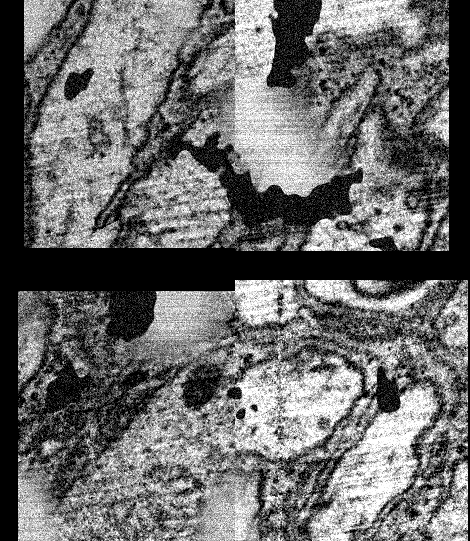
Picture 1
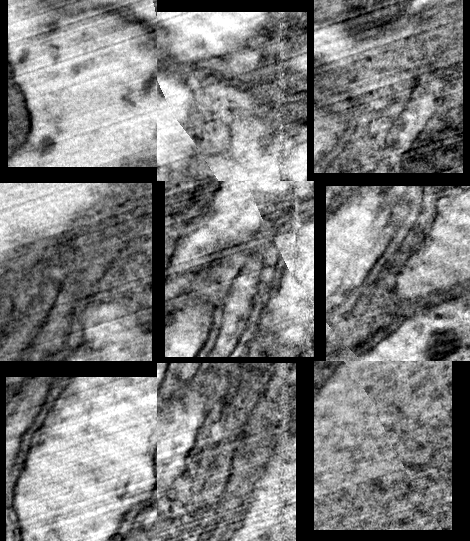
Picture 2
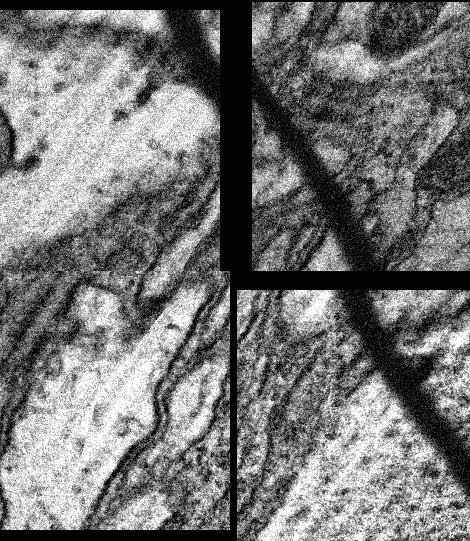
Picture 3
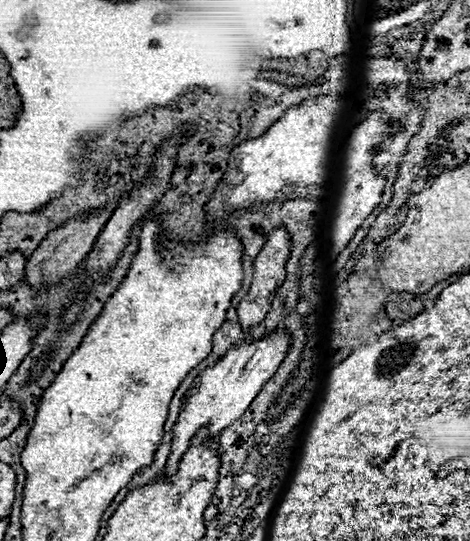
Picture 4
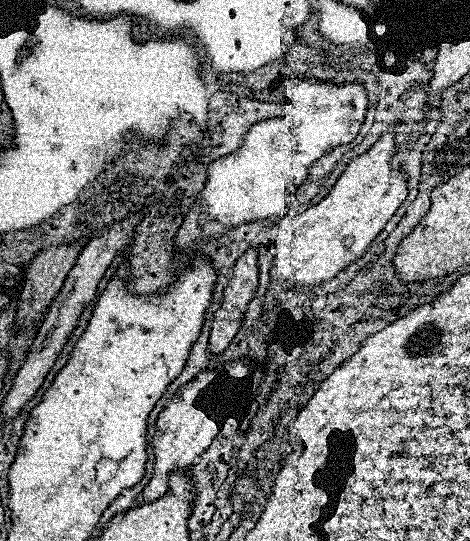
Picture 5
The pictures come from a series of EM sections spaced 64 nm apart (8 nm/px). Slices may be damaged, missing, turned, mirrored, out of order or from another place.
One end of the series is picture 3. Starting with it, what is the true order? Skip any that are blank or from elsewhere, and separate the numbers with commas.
3, 2, 5, 4, 1

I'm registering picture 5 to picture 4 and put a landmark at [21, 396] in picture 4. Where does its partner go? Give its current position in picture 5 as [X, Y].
[11, 411]

